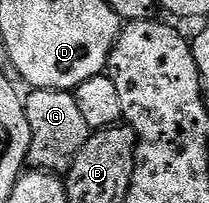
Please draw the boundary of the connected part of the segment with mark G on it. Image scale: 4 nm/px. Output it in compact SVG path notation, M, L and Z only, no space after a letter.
M38 88L24 97L27 122L31 126L31 146L27 164L30 169L50 174L68 173L77 157L77 151L89 141L91 130L79 110L79 102L72 91L60 92L54 88Z

